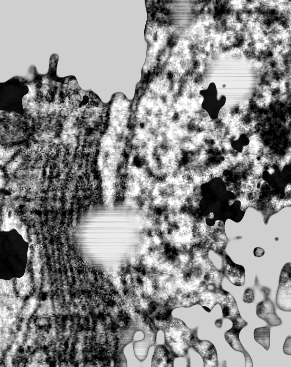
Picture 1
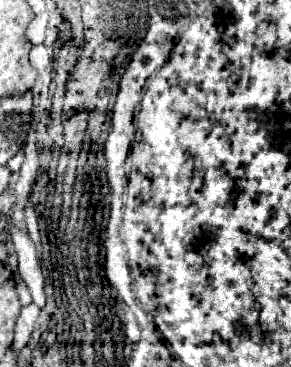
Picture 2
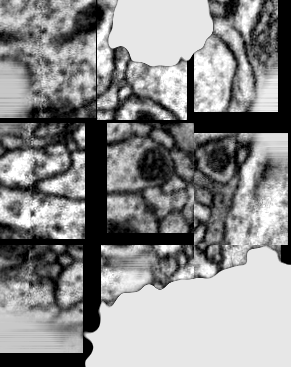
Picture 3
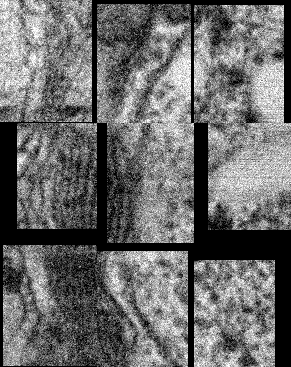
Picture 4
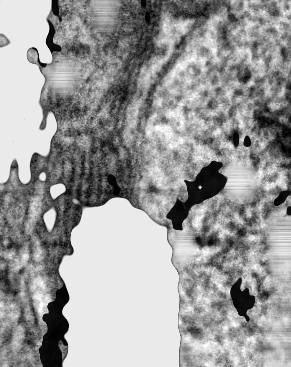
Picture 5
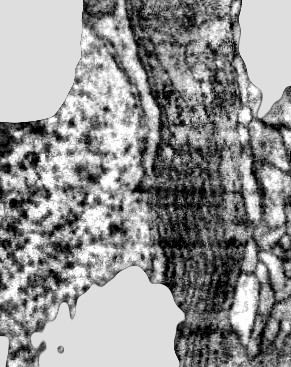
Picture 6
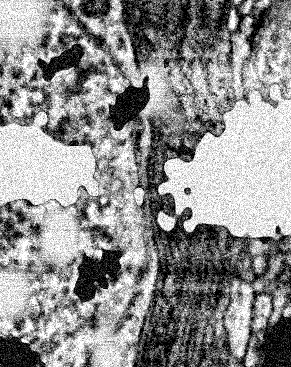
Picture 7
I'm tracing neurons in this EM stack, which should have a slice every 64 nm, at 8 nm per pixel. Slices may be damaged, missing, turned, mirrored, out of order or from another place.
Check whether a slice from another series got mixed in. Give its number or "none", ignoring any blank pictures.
3

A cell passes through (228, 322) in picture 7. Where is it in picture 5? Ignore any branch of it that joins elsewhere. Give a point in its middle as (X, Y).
(43, 300)

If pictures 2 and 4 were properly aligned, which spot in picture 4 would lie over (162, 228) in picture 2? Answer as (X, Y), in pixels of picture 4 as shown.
(171, 226)

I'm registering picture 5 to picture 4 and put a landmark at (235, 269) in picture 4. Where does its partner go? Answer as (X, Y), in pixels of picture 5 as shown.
(251, 254)

